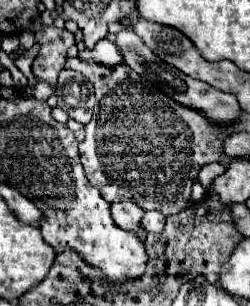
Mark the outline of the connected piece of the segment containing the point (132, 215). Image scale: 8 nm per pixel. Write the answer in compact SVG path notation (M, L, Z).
M117 202L111 206L111 216L113 216L113 222L127 230L127 232L133 232L137 234L137 230L141 228L141 218L143 218L143 210L133 204L133 202Z

